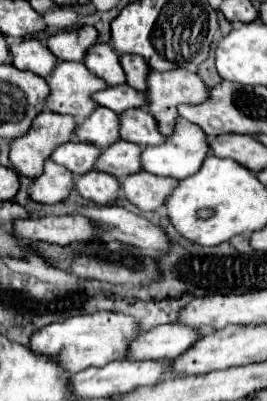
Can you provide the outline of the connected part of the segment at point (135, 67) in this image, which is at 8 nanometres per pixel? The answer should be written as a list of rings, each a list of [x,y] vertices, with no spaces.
[[[122,54],[122,56],[120,56],[120,64],[122,64],[124,72],[126,72],[126,78],[128,78],[126,82],[128,82],[132,88],[136,88],[136,90],[146,92],[146,90],[148,90],[146,78],[148,78],[148,72],[150,72],[146,60],[144,60],[142,56]]]

